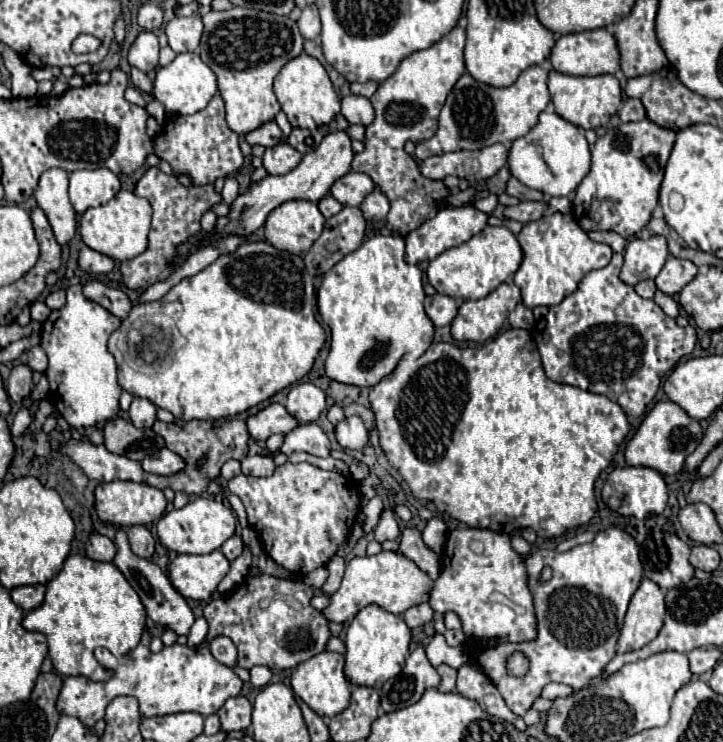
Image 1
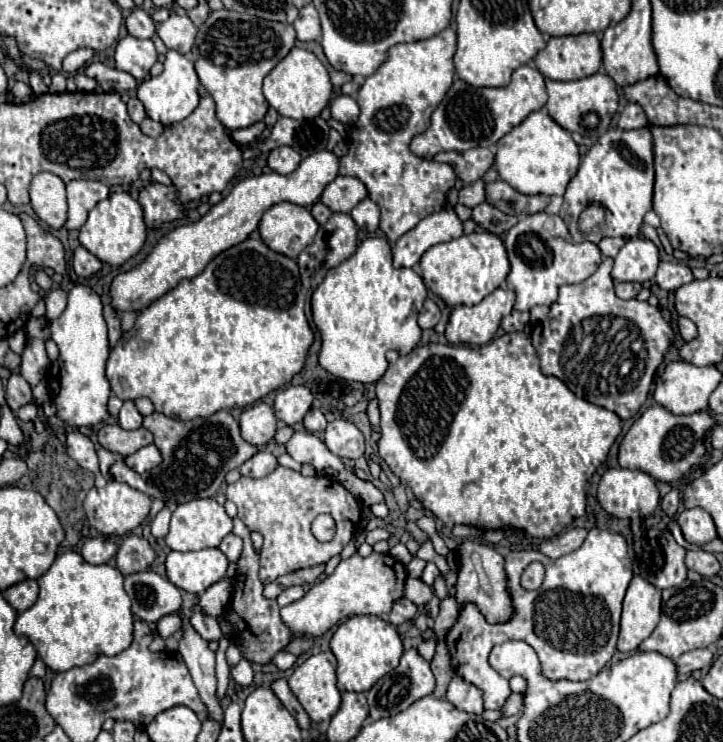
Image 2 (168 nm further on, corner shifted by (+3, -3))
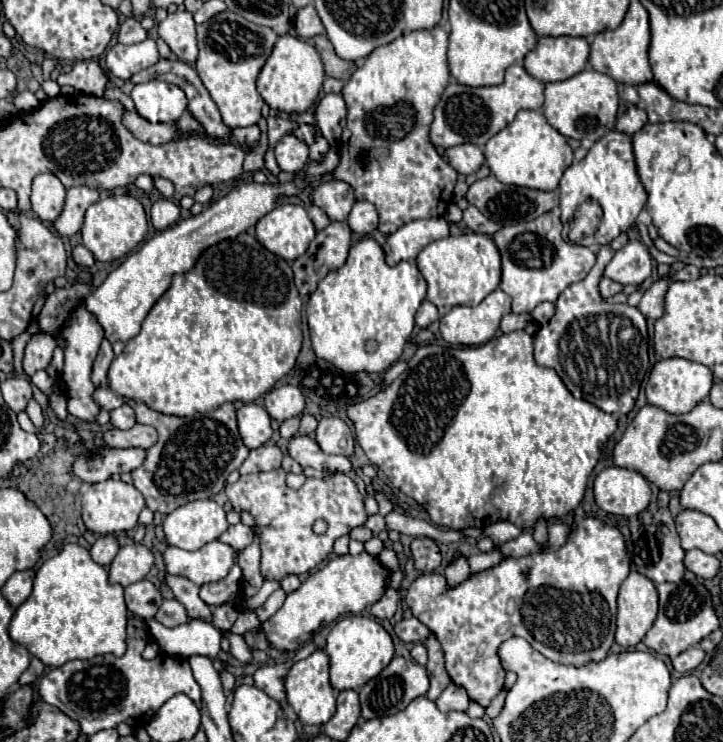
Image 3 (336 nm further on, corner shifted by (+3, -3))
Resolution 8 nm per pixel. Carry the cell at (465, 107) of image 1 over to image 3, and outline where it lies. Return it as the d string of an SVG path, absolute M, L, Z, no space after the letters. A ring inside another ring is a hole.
M511 65L507 69L507 79L495 87L467 87L459 83L449 83L439 105L435 107L435 119L431 125L431 141L435 147L455 147L461 143L473 143L483 147L499 129L507 127L517 111L521 109L541 109L545 85L531 77L523 65Z

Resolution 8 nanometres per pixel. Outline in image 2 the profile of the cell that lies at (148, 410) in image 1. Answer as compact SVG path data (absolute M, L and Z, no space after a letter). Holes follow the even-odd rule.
M125 401L123 407L121 407L121 413L119 413L119 425L127 431L133 431L133 429L139 429L143 425L143 415L137 411L135 403L133 401Z

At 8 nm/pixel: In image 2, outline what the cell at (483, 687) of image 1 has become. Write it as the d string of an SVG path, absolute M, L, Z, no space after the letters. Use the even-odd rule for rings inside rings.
M455 675L455 677L451 679L445 699L447 699L449 703L453 703L457 709L463 709L463 711L467 711L467 713L481 715L481 713L485 711L481 689L477 689L477 687L471 685L471 683L467 683L467 681L461 679L459 675Z

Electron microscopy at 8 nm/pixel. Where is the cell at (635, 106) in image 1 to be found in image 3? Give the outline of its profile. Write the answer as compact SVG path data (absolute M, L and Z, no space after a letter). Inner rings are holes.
M629 107L627 113L623 113L619 119L617 119L617 125L615 129L621 131L621 133L627 133L627 135L633 135L637 133L643 125L647 123L647 113L639 107Z

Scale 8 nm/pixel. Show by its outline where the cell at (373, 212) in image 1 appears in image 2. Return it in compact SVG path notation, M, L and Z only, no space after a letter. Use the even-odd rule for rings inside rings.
M369 197L359 201L359 205L355 205L355 209L351 211L351 217L355 219L359 229L375 231L379 227L379 207Z

